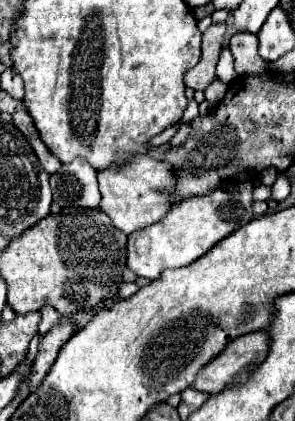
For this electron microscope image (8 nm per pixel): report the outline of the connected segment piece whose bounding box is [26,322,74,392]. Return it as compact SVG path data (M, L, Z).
M66 322L66 324L56 324L46 336L40 338L40 348L38 348L38 356L32 366L32 374L26 374L26 378L30 378L28 392L34 392L42 384L42 380L48 374L50 366L54 364L60 348L70 340L72 334L74 334L74 324Z

